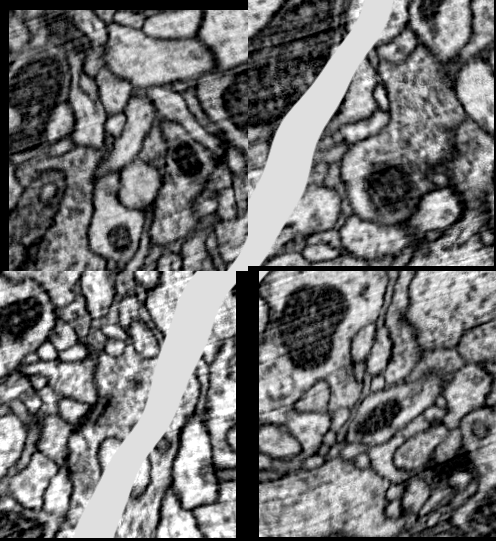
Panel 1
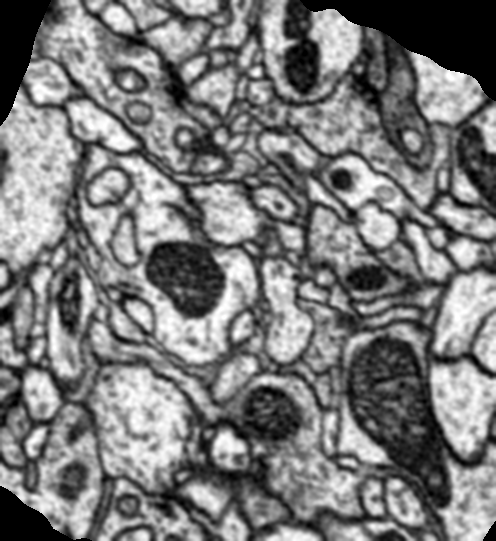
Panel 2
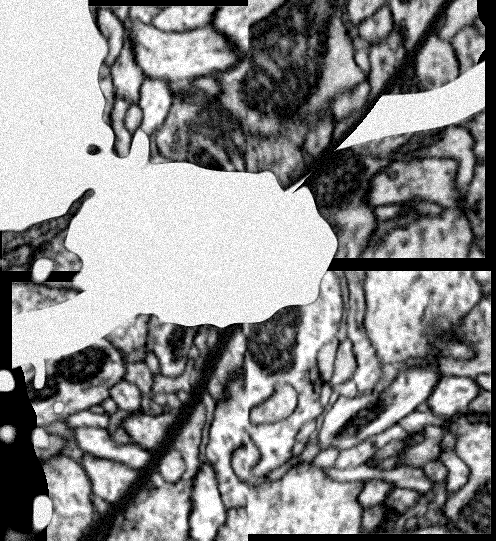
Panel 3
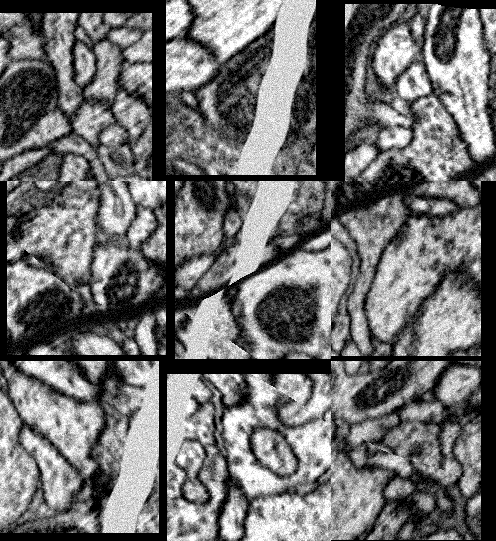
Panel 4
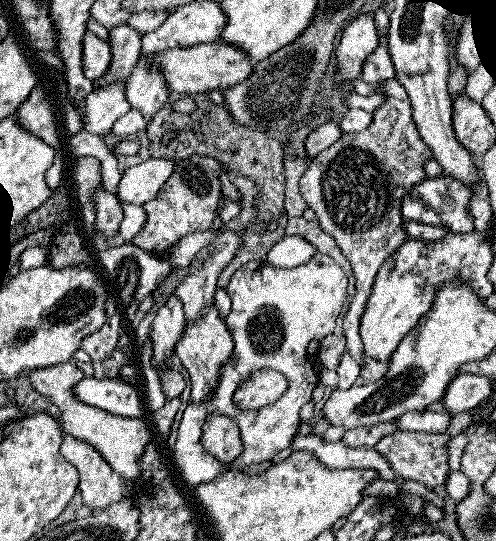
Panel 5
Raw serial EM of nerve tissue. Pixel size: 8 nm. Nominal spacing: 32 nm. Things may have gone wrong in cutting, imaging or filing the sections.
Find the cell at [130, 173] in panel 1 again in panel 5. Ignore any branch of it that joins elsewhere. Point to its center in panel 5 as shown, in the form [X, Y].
[141, 184]

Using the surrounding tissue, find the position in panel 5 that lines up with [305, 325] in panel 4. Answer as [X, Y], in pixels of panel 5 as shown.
[280, 343]

